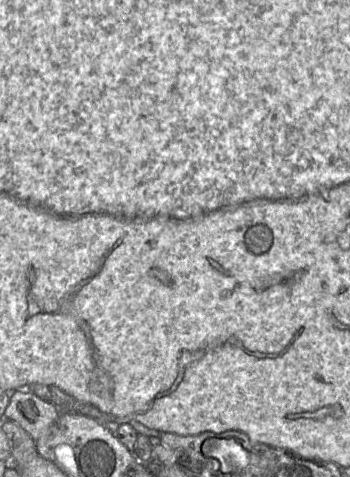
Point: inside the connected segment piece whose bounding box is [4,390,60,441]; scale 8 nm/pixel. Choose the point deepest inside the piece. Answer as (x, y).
(35, 415)

